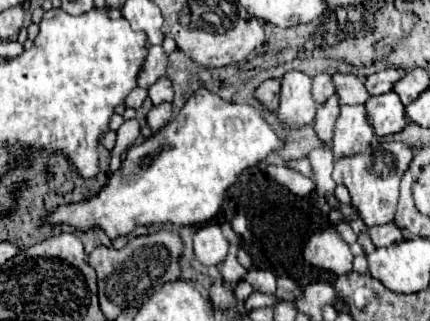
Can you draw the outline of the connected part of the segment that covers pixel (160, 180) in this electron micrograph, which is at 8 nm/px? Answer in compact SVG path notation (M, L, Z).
M200 87L188 97L186 105L180 109L174 121L170 121L162 131L144 143L128 149L120 169L112 173L108 183L96 193L96 199L84 199L84 203L68 203L64 207L56 207L56 211L52 211L44 223L68 223L78 231L102 229L112 241L116 237L128 235L132 227L138 225L146 227L156 223L172 223L178 227L198 227L218 213L218 207L226 197L226 189L238 179L244 169L258 165L280 147L282 139L270 129L270 125L254 107L226 103L220 95Z

